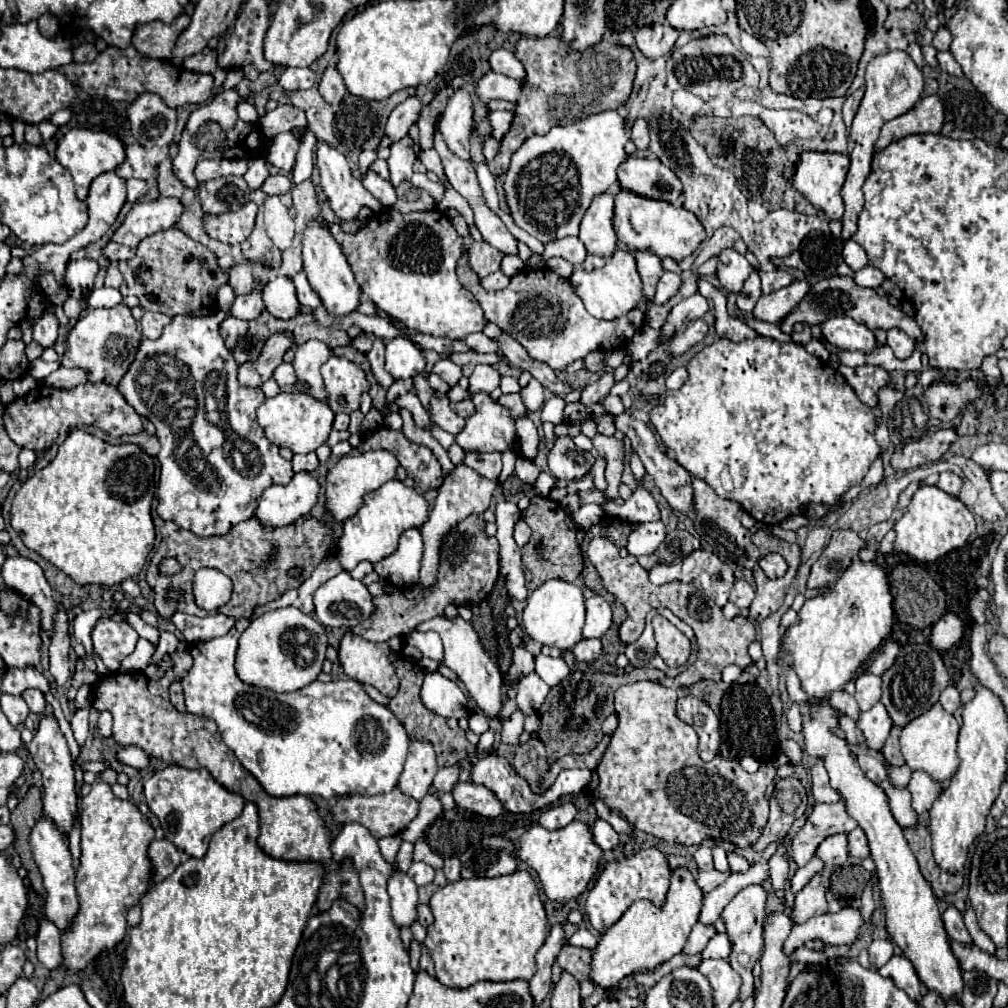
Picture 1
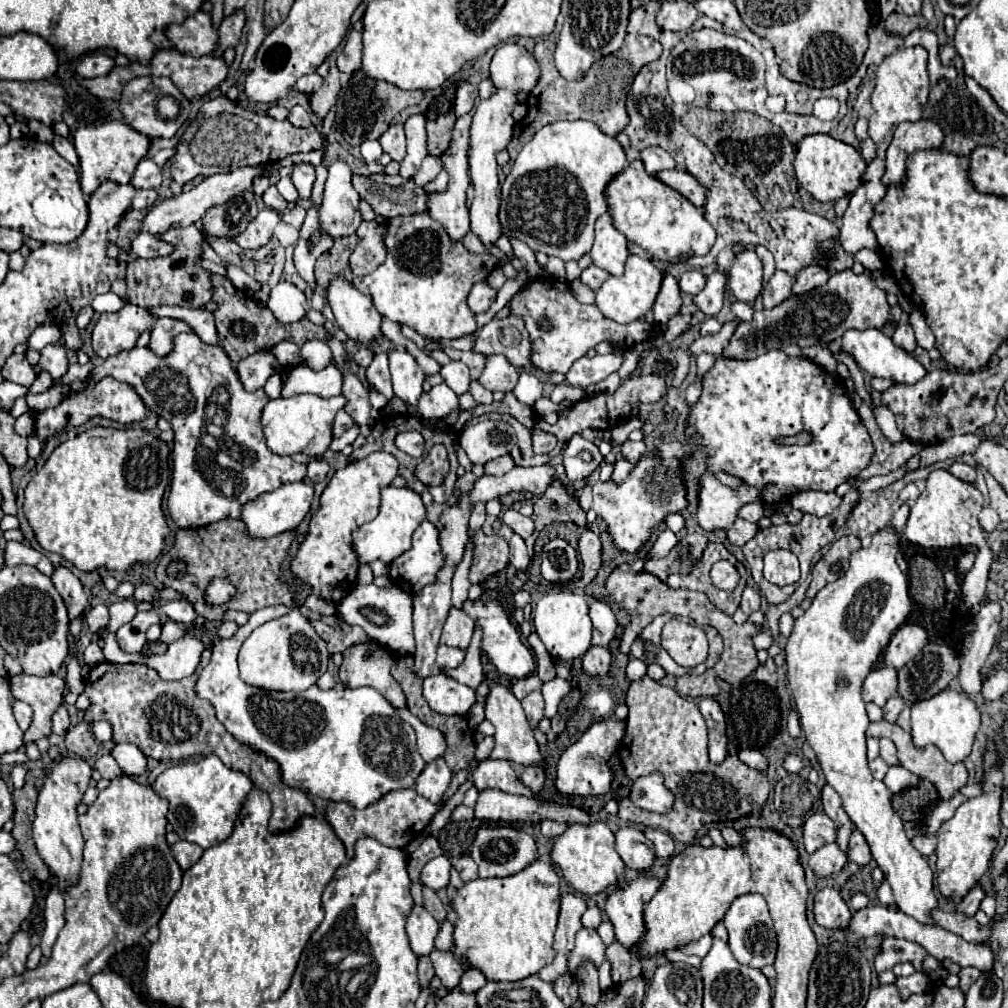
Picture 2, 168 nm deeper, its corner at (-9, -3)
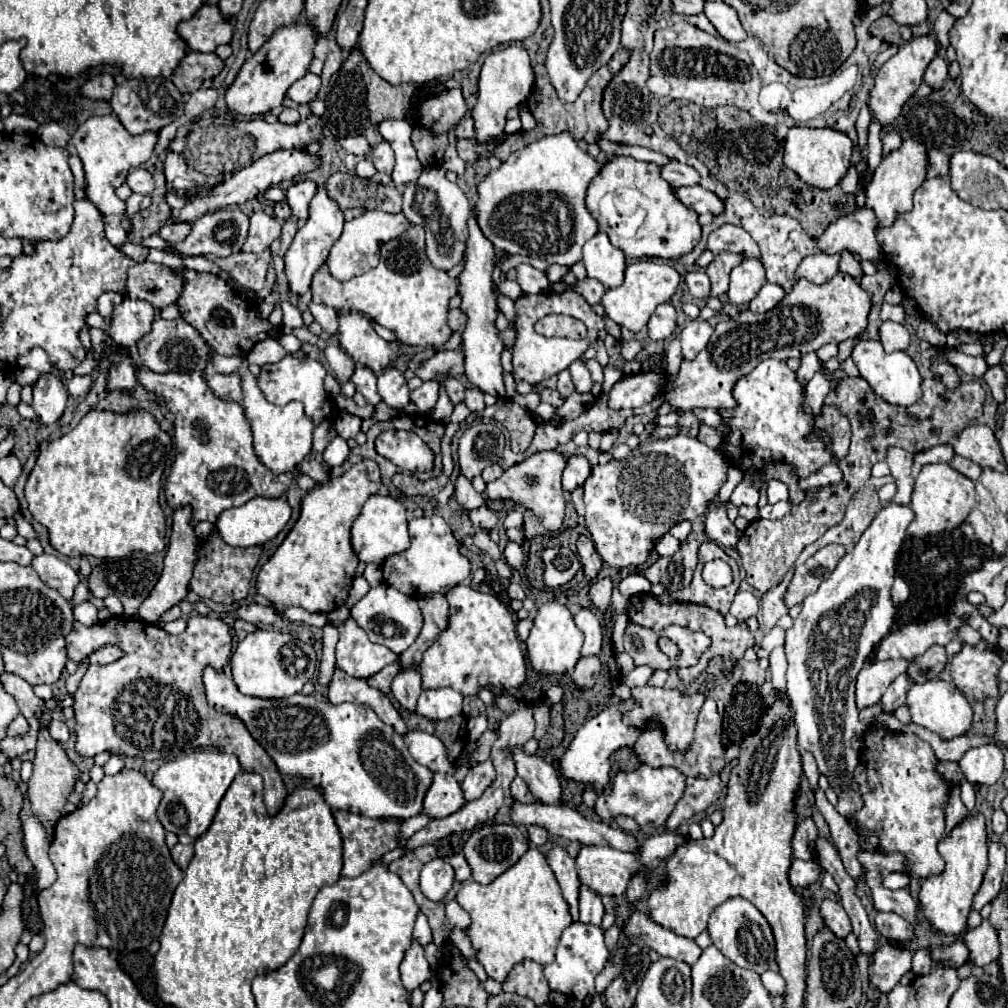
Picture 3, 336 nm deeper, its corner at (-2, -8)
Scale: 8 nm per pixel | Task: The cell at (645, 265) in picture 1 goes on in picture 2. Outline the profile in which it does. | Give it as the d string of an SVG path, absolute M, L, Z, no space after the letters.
M665 273L661 291L659 291L659 295L657 295L657 299L655 299L655 305L653 305L655 323L659 325L659 329L665 329L665 327L667 327L669 319L679 313L679 307L681 307L679 285L677 285L677 281L675 281L673 275Z

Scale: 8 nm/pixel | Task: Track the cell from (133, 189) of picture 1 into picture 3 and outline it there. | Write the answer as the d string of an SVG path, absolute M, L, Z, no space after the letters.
M132 194L128 200L126 200L126 214L132 216L140 210L146 210L150 206L150 196L144 196L144 194Z

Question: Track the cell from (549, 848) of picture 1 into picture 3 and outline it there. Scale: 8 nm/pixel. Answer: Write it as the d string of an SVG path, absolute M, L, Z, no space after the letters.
M580 846L574 860L576 860L576 872L578 872L578 878L580 878L582 886L592 888L592 892L596 892L600 896L620 896L620 894L624 894L630 876L636 870L640 870L636 854L620 852L620 850L608 848L608 846Z

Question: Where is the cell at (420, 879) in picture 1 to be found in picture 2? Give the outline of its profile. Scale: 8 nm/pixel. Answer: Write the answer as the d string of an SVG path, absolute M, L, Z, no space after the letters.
M439 855L435 859L431 859L421 873L421 881L431 887L433 891L445 889L449 885L449 871L451 871L451 863L445 855Z

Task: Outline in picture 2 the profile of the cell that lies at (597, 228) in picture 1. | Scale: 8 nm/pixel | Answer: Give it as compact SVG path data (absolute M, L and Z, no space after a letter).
M609 213L601 215L595 223L595 243L589 255L593 263L605 269L607 273L617 277L623 275L623 267L629 257L627 239L613 227Z

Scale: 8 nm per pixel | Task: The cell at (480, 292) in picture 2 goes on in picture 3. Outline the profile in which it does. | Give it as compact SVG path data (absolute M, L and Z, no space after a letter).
M454 308L454 310L450 310L450 314L448 314L448 322L450 322L450 328L456 332L462 332L464 330L464 324L468 322L468 316L464 316L464 312L460 310L460 308Z

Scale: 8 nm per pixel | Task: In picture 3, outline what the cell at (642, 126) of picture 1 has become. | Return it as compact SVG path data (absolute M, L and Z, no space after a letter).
M676 160L660 166L660 176L672 186L694 186L700 182L700 176L692 166L680 164Z

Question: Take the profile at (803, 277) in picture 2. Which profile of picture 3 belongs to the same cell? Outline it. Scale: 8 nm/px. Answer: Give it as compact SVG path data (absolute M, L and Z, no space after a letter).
M814 254L802 260L800 268L796 270L796 280L804 278L812 284L824 284L830 278L834 278L838 274L838 262L840 262L840 254Z

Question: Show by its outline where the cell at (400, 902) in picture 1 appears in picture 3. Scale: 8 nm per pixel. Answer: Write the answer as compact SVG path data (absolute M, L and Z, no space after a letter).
M412 940L410 948L406 950L404 960L400 964L400 974L402 974L402 984L406 986L408 992L412 992L424 980L430 978L430 966L424 956L424 946L418 940Z

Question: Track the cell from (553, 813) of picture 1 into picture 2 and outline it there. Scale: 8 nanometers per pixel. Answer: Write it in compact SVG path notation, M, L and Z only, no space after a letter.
M543 821L541 823L541 833L545 837L557 837L557 835L561 835L565 831L567 831L565 823L555 823L555 821Z

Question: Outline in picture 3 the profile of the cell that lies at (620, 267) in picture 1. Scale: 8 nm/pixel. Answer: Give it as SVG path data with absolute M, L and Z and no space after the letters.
M646 258L634 262L634 264L628 264L624 282L616 288L608 288L604 292L600 304L604 306L604 312L610 320L620 324L622 328L638 332L646 326L646 322L648 322L650 314L656 310L656 306L662 302L668 302L672 298L672 294L678 288L678 282L680 282L680 274L672 266L668 266L657 258Z

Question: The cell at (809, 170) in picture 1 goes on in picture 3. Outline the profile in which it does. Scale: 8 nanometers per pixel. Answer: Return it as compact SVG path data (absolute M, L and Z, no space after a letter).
M790 128L784 144L784 166L794 170L802 182L818 190L834 188L852 166L852 140L830 128Z

